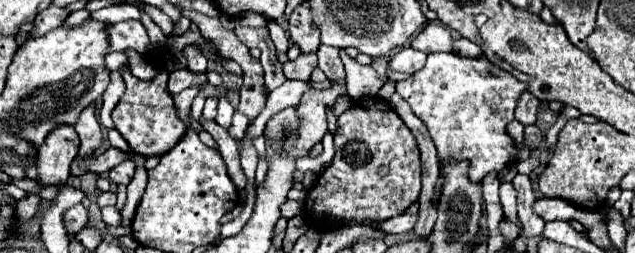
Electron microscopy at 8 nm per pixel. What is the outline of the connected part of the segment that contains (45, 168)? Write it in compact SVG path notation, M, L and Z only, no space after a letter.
M55 129L51 137L39 147L37 161L37 185L47 187L53 183L65 183L71 175L71 163L79 151L79 137L75 129Z

